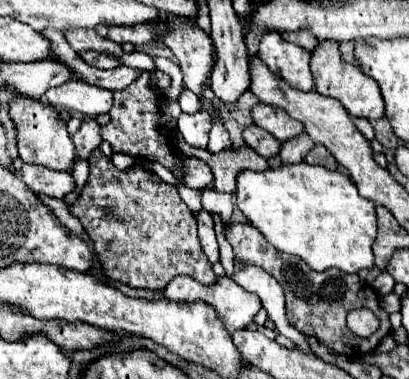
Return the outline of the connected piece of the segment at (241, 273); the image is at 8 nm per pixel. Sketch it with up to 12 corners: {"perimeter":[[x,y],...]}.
{"perimeter":[[237,267],[233,281],[257,293],[277,331],[305,355],[315,355],[287,323],[283,289],[259,267]]}

